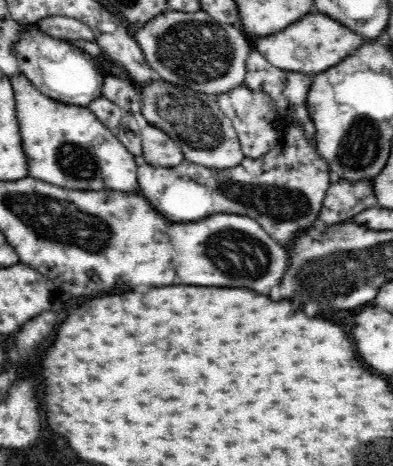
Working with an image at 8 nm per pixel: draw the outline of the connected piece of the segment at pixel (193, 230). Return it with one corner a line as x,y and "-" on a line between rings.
213,214
191,224
168,227
167,234
175,246
173,264
177,266
181,282
189,286
237,286
269,294
269,290
279,284
289,264
288,249
273,240
260,223
248,216

